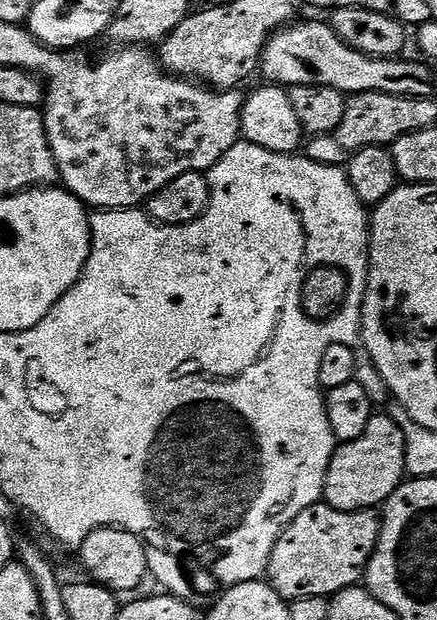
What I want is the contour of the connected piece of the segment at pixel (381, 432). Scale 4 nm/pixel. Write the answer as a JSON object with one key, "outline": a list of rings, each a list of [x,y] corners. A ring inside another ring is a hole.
{"outline":[[[386,413],[372,414],[365,433],[357,441],[339,443],[331,459],[323,499],[333,509],[365,511],[378,508],[404,482],[406,443],[401,429]]]}

